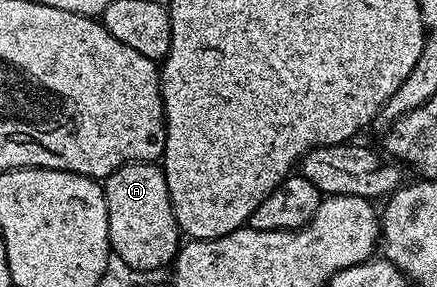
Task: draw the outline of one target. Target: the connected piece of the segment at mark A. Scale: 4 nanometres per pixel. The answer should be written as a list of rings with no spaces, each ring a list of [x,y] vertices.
[[[129,162],[126,166],[120,166],[115,173],[104,179],[105,199],[107,200],[107,224],[109,225],[109,249],[125,266],[130,266],[133,270],[157,270],[160,266],[168,267],[173,259],[177,257],[179,249],[179,227],[175,220],[175,212],[171,208],[171,196],[167,192],[167,180],[164,169],[160,165],[151,162]]]

